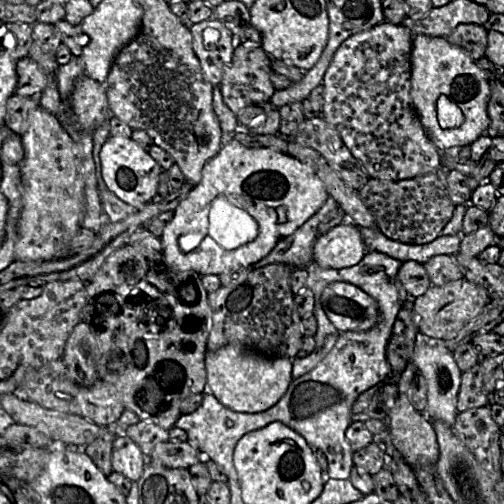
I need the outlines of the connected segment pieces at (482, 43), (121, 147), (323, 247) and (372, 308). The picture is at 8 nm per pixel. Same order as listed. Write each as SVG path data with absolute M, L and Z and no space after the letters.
M459 24L446 39L464 49L474 60L485 57L488 31L483 25Z
M110 136L100 151L102 178L107 188L135 209L141 209L155 195L161 166L130 137Z
M342 222L316 238L313 262L326 269L347 268L358 264L366 251L360 228Z
M348 282L330 283L323 290L320 303L339 332L366 331L378 321L377 302Z

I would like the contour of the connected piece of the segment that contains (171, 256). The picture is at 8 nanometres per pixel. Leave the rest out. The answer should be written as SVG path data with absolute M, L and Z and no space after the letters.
M227 135L224 144L202 170L200 182L174 210L171 222L160 239L162 254L169 267L192 270L199 275L220 275L253 265L264 258L279 240L294 233L326 202L329 194L314 169L287 153L271 148L250 148Z

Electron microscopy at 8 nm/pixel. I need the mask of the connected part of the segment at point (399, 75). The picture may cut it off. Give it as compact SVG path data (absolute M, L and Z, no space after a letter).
M384 21L367 31L357 33L346 39L337 49L334 57L332 58L331 64L324 75L322 82L324 85L324 105L322 108L322 117L338 131L352 155L364 166L365 170L369 174L369 178L400 181L423 176L441 167L441 152L436 148L422 127L410 99L413 37L414 35L406 25L394 25L390 22Z

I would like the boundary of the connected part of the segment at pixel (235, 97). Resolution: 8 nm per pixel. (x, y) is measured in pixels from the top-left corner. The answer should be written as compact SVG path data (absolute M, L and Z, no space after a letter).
M254 42L237 44L232 61L225 68L219 85L224 103L237 115L250 104L269 101L276 90L270 80L272 71L271 57L263 50L261 44Z

